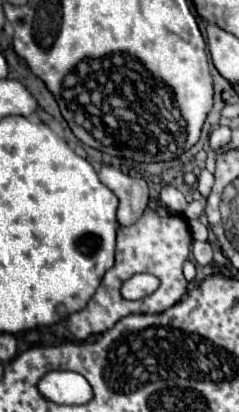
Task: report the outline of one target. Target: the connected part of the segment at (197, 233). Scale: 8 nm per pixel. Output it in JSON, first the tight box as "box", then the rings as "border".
{"box":[188,220,208,240],"border":[[[188,220],[188,226],[194,240],[208,240],[208,230],[200,220]]]}

